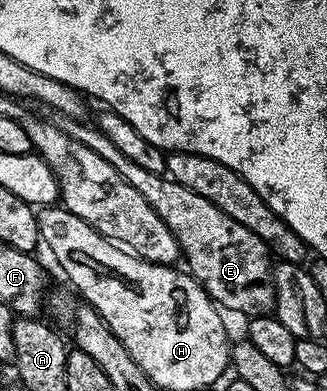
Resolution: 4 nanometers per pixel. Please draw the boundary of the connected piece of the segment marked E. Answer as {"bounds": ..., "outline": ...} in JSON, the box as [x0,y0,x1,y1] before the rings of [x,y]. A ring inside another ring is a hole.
{"bounds":[54,115,276,318],"outline":[[[57,115],[54,123],[61,128],[70,138],[90,146],[94,154],[102,154],[146,202],[170,226],[174,238],[178,242],[183,259],[188,259],[186,265],[187,271],[197,284],[201,284],[205,294],[211,298],[212,303],[221,309],[229,308],[232,312],[241,312],[244,318],[253,316],[266,316],[275,309],[276,291],[272,285],[272,269],[274,267],[273,257],[268,251],[268,247],[258,238],[258,234],[250,234],[246,226],[241,226],[239,222],[234,222],[230,214],[222,214],[214,202],[194,194],[194,190],[186,190],[178,182],[174,182],[167,175],[159,176],[144,169],[143,166],[137,166],[106,134],[102,134],[99,127],[88,125],[84,120],[72,120],[68,116]]]}

